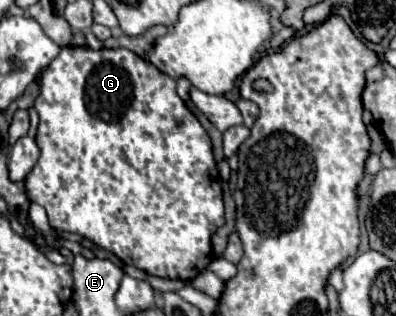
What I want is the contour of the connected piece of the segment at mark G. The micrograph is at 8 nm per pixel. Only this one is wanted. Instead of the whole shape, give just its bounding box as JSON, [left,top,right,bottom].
[26,47,224,281]

